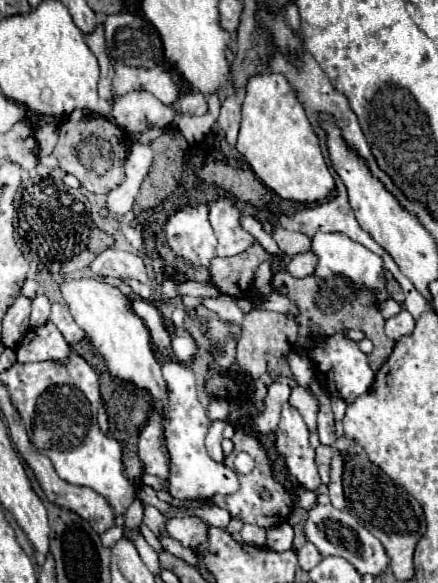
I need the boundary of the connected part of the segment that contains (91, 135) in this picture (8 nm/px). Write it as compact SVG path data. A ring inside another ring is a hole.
M100 116L100 118L82 118L78 122L66 120L64 124L60 124L58 146L54 150L54 156L60 160L62 168L68 174L74 174L82 182L82 188L94 194L108 194L125 178L124 160L128 150L130 150L128 134L122 132L108 118Z

